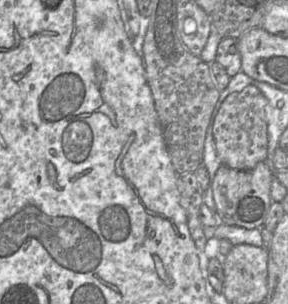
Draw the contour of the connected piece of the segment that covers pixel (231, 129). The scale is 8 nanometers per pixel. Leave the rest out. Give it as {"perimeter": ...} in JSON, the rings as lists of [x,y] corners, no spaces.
{"perimeter":[[[254,85],[232,92],[222,102],[213,122],[213,137],[223,165],[236,169],[254,168],[268,159],[268,125],[265,116],[267,99]]]}

